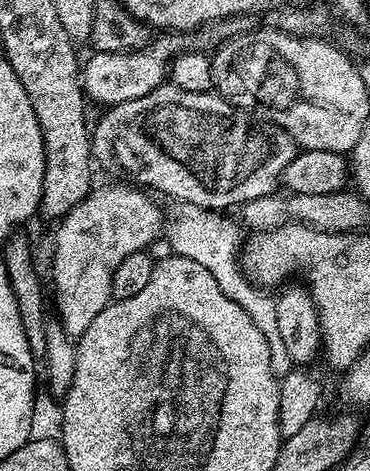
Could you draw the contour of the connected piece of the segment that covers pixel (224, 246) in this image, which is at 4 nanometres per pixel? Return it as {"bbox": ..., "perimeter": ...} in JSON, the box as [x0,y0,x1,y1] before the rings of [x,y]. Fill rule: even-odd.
{"bbox":[170,208,275,311],"perimeter":[[[182,208],[170,226],[170,246],[175,255],[188,260],[196,260],[203,268],[208,268],[220,292],[239,311],[275,309],[275,299],[269,298],[265,289],[259,288],[245,277],[240,265],[240,251],[243,249],[242,235],[238,232],[239,223],[229,222],[217,210]]]}

